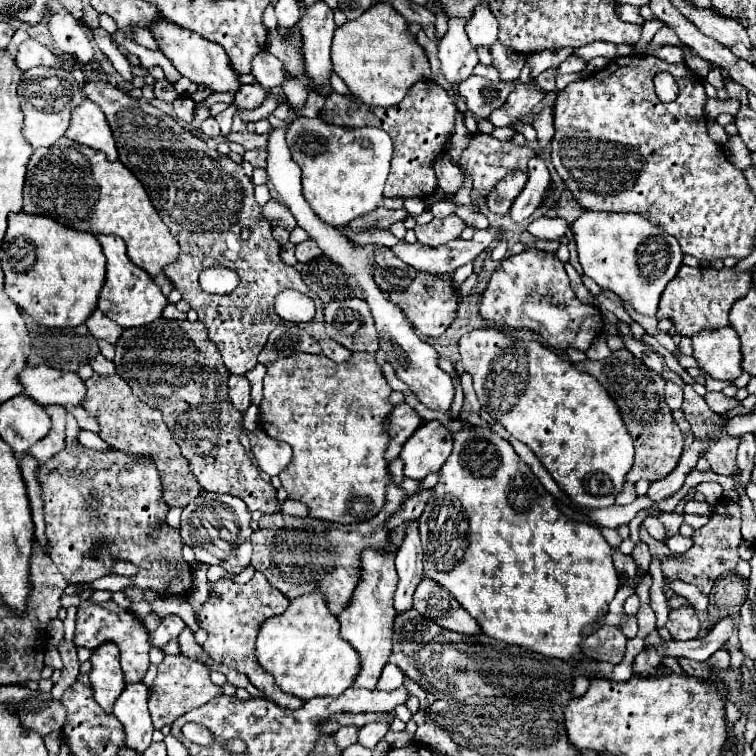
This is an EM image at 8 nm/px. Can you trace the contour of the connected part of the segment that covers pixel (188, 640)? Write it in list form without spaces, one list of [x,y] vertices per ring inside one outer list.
[[[183,629],[181,631],[181,635],[179,635],[179,645],[181,645],[181,655],[185,655],[185,657],[189,657],[189,659],[193,659],[193,661],[201,661],[201,663],[205,663],[207,667],[211,667],[215,661],[195,643],[195,639],[193,639],[193,631],[191,629]]]

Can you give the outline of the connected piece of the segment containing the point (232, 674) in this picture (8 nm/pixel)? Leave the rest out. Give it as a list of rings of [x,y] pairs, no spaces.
[[[227,669],[227,681],[229,681],[231,685],[235,685],[235,687],[245,687],[253,697],[263,697],[263,695],[249,683],[249,679],[247,679],[243,673],[237,673],[237,671]]]

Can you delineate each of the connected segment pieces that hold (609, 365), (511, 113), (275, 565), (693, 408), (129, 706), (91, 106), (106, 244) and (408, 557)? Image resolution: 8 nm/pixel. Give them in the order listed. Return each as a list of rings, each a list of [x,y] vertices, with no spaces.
[[[627,349],[613,351],[609,359],[603,361],[583,361],[575,365],[579,371],[593,375],[601,385],[607,389],[607,393],[617,403],[623,421],[627,425],[627,431],[633,437],[635,445],[635,463],[631,471],[627,473],[627,483],[637,483],[639,479],[647,481],[659,481],[667,477],[679,463],[683,453],[683,433],[679,431],[677,423],[671,417],[671,409],[665,403],[663,387],[665,379],[651,369],[647,369],[641,359],[637,359]]]
[[[517,79],[517,87],[513,93],[509,93],[505,105],[501,109],[495,109],[491,113],[491,123],[495,127],[511,127],[515,131],[513,139],[509,139],[513,145],[525,145],[525,137],[515,129],[515,121],[523,121],[527,117],[527,113],[543,99],[545,95],[537,89],[535,81],[531,81],[529,85],[523,85]]]
[[[401,459],[391,461],[391,473],[393,473],[393,485],[387,487],[385,509],[377,517],[365,523],[341,525],[331,521],[319,521],[311,515],[307,517],[293,517],[283,513],[263,515],[259,519],[259,529],[253,533],[253,567],[261,571],[267,577],[267,581],[289,599],[311,593],[319,585],[319,589],[325,591],[329,611],[333,615],[339,615],[349,605],[359,585],[363,549],[373,547],[377,551],[383,551],[383,547],[389,541],[389,529],[385,527],[387,519],[403,507],[403,499],[407,493],[401,487],[405,479]]]
[[[683,383],[683,413],[691,425],[695,439],[707,443],[707,451],[703,457],[709,461],[713,473],[733,475],[737,471],[737,445],[739,437],[725,433],[727,417],[709,409],[705,397],[697,395],[693,385]]]
[[[145,683],[125,685],[123,693],[117,697],[113,713],[125,727],[127,747],[143,753],[151,745],[151,735],[155,731],[151,723],[151,713],[147,707],[149,689]]]
[[[85,99],[79,107],[73,109],[71,125],[69,125],[65,137],[71,141],[77,141],[81,145],[87,145],[91,149],[103,151],[109,161],[119,159],[107,117],[103,117],[103,111],[89,99]]]
[[[97,235],[97,239],[103,245],[103,253],[107,257],[107,279],[105,279],[105,287],[99,293],[97,307],[111,321],[115,321],[117,325],[121,325],[125,329],[127,327],[149,325],[155,319],[159,319],[165,305],[167,305],[167,299],[161,293],[161,289],[155,285],[151,275],[129,261],[125,241],[121,237],[117,237],[117,235]]]
[[[419,519],[405,521],[405,525],[407,525],[407,533],[395,555],[395,569],[399,575],[399,583],[395,591],[397,613],[411,609],[413,593],[423,577],[423,549],[419,537]]]

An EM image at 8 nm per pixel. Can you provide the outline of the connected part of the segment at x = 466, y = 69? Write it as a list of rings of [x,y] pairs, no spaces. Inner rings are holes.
[[[449,21],[449,29],[439,41],[437,55],[441,63],[441,75],[451,85],[457,85],[467,77],[471,77],[479,59],[477,59],[475,47],[471,47],[471,43],[467,41],[463,21]]]

